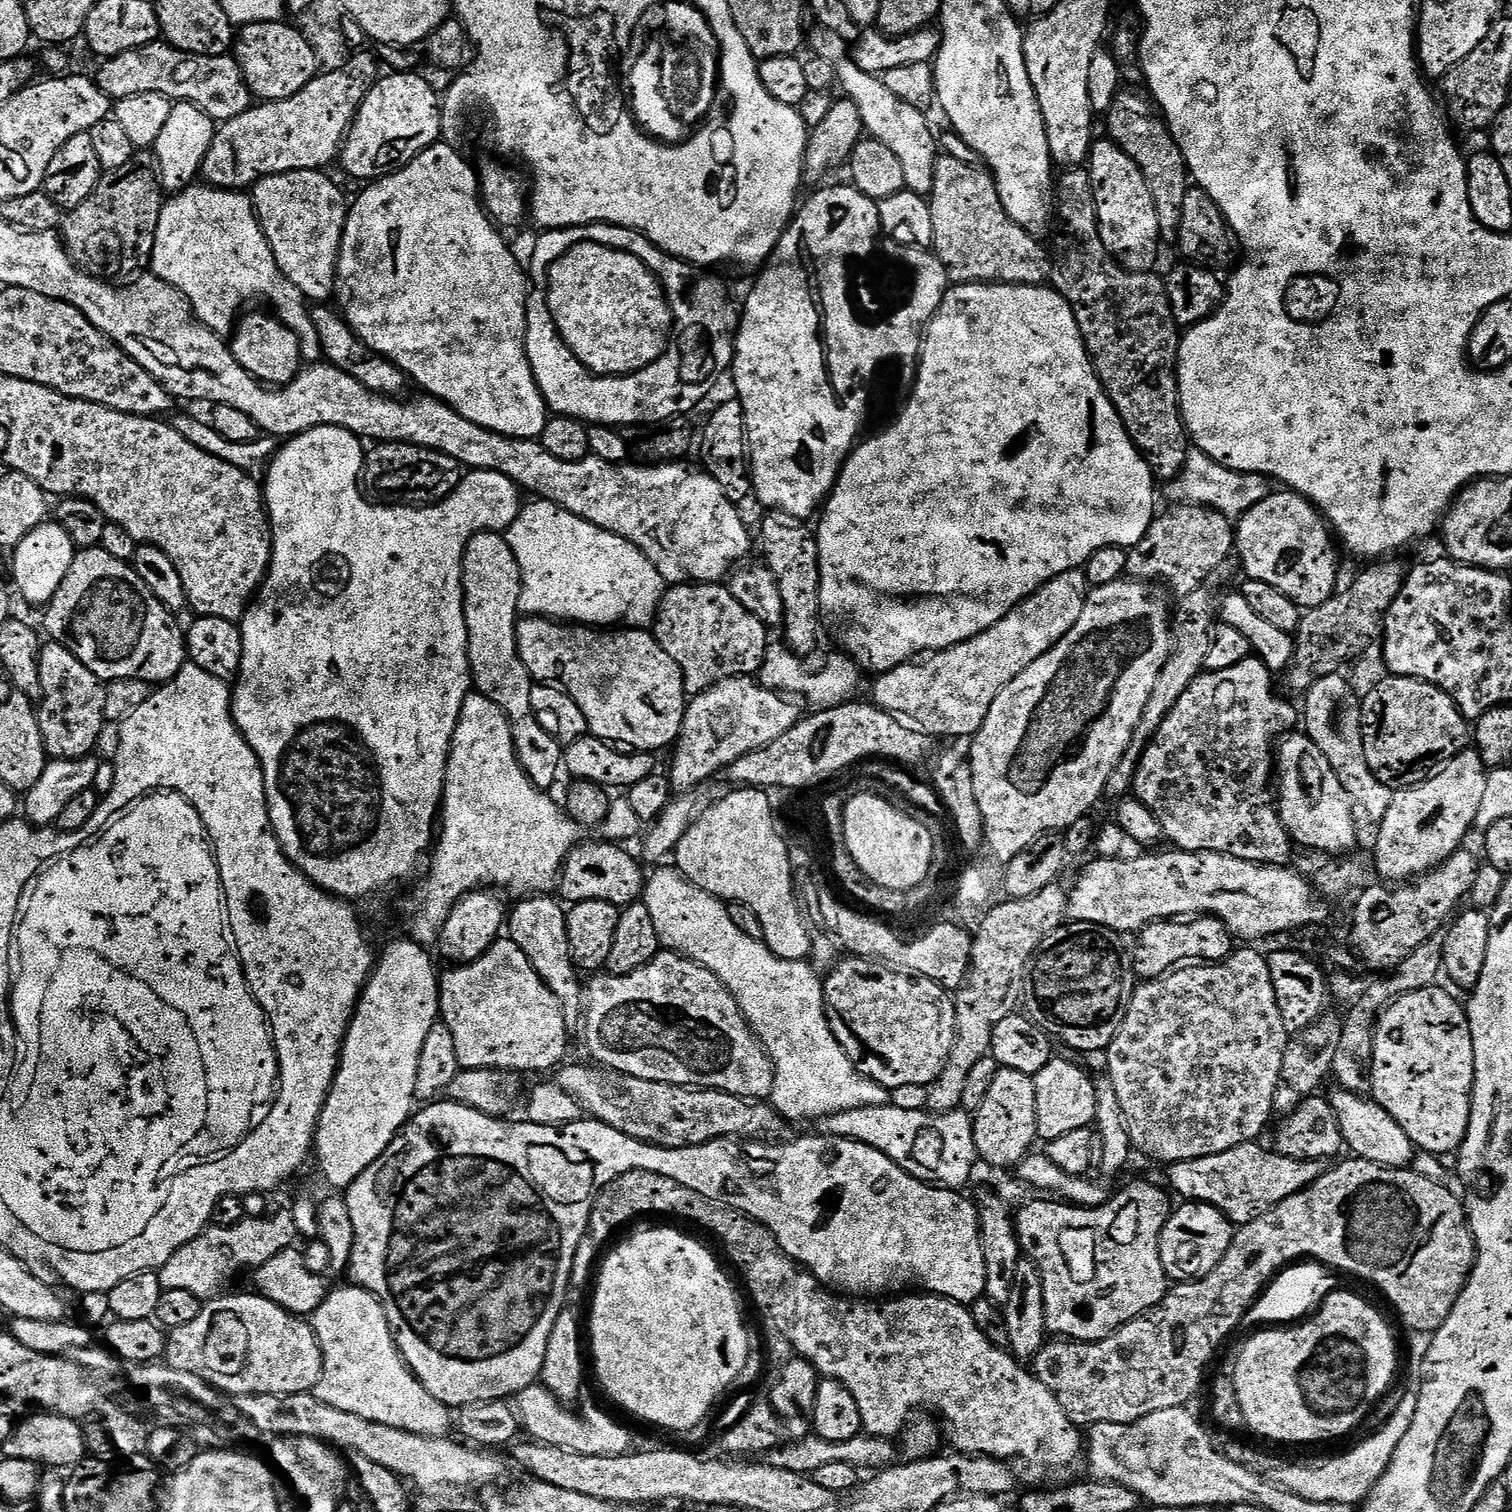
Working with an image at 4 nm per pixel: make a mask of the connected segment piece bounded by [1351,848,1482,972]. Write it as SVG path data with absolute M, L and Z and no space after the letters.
M1466 848L1455 852L1442 866L1427 872L1409 882L1393 885L1393 889L1384 884L1372 884L1357 895L1352 914L1352 942L1357 955L1374 970L1390 972L1406 960L1422 943L1437 935L1455 915L1458 904L1466 900L1476 882L1481 861Z

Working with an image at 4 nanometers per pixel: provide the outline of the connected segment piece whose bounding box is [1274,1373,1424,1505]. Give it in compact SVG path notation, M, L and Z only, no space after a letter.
M1419 1373L1409 1378L1404 1392L1404 1412L1394 1413L1381 1432L1374 1433L1357 1448L1352 1448L1333 1460L1324 1460L1321 1464L1288 1464L1274 1473L1276 1483L1298 1494L1298 1498L1310 1498L1310 1502L1346 1502L1359 1505L1367 1500L1372 1487L1382 1478L1392 1455L1398 1450L1398 1444L1402 1442L1402 1438L1406 1438L1406 1432L1410 1430L1414 1413L1418 1408L1418 1394L1421 1393L1423 1381Z

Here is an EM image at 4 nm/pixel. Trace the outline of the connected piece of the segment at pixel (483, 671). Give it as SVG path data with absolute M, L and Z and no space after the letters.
M480 532L466 546L464 555L464 613L466 614L466 630L468 631L468 657L472 667L472 683L475 691L481 692L490 702L494 702L512 723L512 736L516 740L516 757L524 767L524 773L541 790L552 790L556 779L560 776L560 745L554 737L546 734L536 721L532 709L532 690L534 681L532 675L522 666L522 658L516 645L516 625L520 611L520 591L522 578L520 569L516 567L514 550L510 550L507 539L498 532Z

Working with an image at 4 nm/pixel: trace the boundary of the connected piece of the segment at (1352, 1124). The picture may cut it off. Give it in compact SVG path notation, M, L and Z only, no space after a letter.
M1337 1087L1335 1091L1330 1096L1330 1103L1338 1118L1347 1151L1352 1151L1349 1153L1353 1157L1369 1160L1384 1168L1408 1168L1414 1146L1410 1138L1406 1138L1406 1130L1402 1130L1402 1126L1398 1126L1398 1122L1394 1122L1394 1118L1390 1118L1390 1114L1386 1114L1384 1107L1375 1100L1358 1096L1342 1087Z

